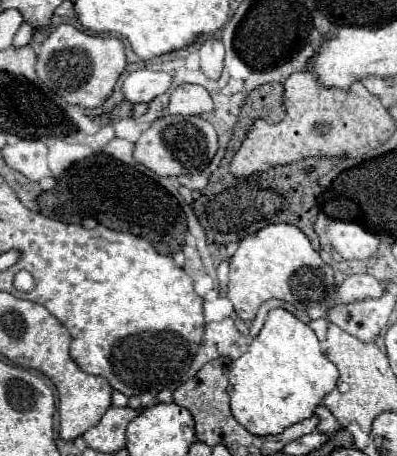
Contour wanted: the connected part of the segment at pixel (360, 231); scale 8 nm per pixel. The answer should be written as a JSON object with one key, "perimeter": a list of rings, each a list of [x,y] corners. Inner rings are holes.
{"perimeter":[[[330,222],[328,238],[334,250],[346,260],[370,258],[380,242],[376,234],[366,232],[362,226],[354,222]]]}

